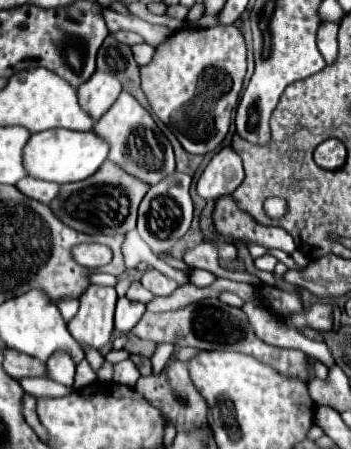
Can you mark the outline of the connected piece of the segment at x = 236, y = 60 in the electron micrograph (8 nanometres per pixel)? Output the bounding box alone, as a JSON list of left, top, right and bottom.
[141,27,247,155]

